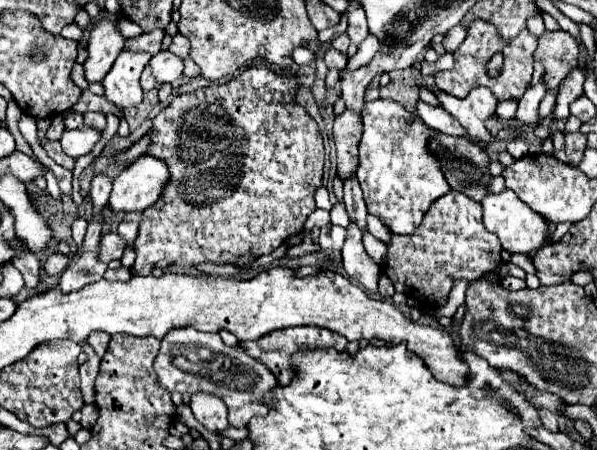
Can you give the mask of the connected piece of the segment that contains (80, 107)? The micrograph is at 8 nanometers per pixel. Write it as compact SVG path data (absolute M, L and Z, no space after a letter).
M88 89L82 92L82 95L78 102L73 105L70 109L64 111L67 117L75 112L80 111L81 113L85 112L102 112L103 114L114 114L119 119L124 118L124 111L113 105L113 103L107 101L103 96L98 96L93 94Z

